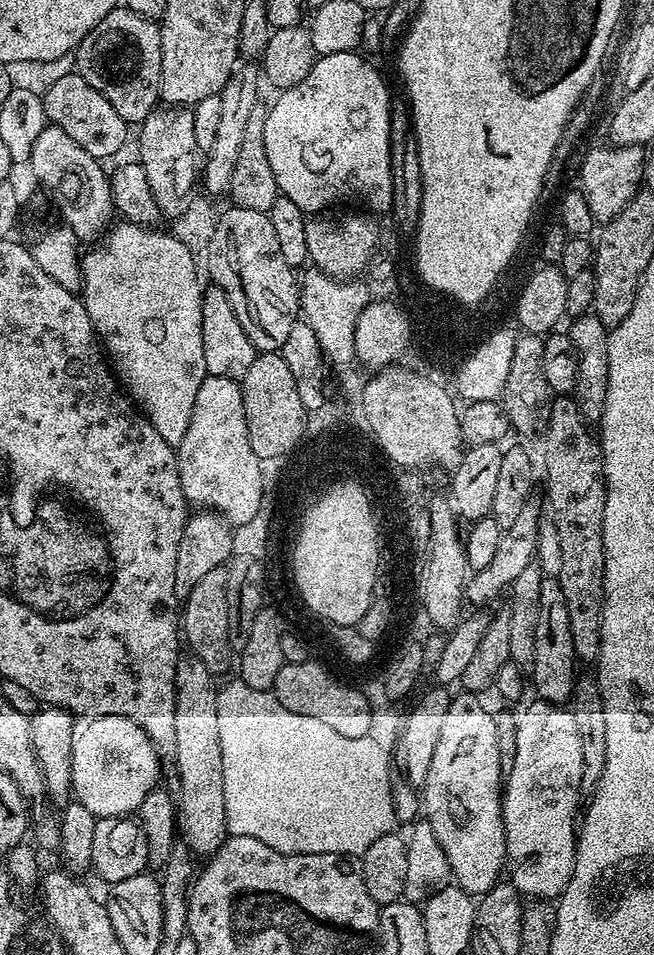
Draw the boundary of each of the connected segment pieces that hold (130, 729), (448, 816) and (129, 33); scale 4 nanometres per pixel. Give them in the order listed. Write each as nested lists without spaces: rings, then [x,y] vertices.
[[[97,716],[87,721],[89,724],[75,733],[72,744],[71,791],[97,818],[124,818],[135,813],[146,794],[161,783],[161,753],[146,734],[146,730],[129,716]]]
[[[472,694],[452,696],[438,747],[430,762],[426,782],[422,785],[422,808],[428,816],[426,822],[434,830],[438,842],[449,860],[455,883],[465,892],[487,894],[497,887],[500,871],[506,868],[506,838],[504,837],[504,806],[502,803],[502,779],[499,774],[498,734],[493,713],[490,714]]]
[[[117,6],[114,10],[110,10],[110,14],[106,14],[106,18],[102,18],[97,24],[88,31],[86,38],[82,38],[82,42],[74,49],[75,71],[80,73],[82,78],[86,78],[86,82],[90,82],[90,86],[94,86],[94,90],[98,90],[98,94],[102,94],[106,98],[106,102],[110,102],[110,106],[114,106],[114,110],[118,110],[118,114],[122,114],[122,118],[130,126],[140,126],[149,114],[155,111],[161,103],[160,82],[162,78],[162,34],[160,33],[161,25],[157,21],[150,18],[142,18],[142,14],[134,14],[134,10]]]

